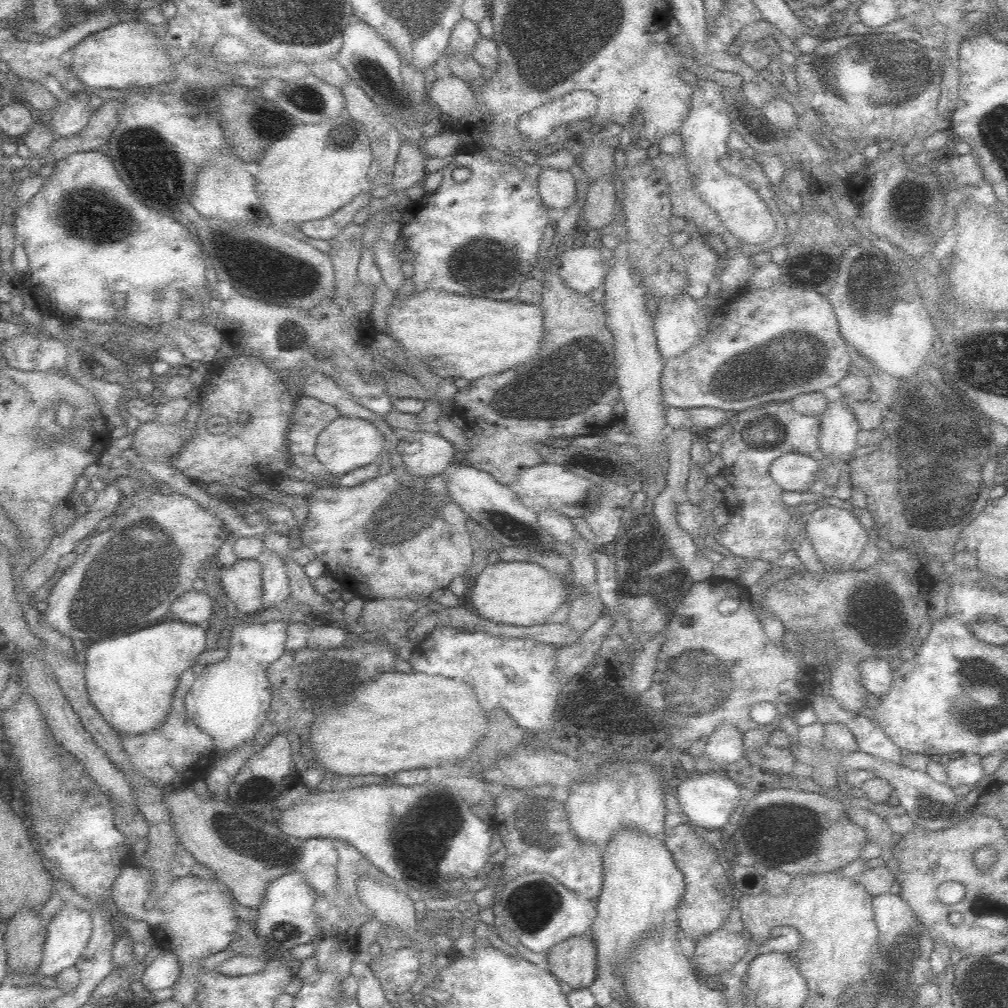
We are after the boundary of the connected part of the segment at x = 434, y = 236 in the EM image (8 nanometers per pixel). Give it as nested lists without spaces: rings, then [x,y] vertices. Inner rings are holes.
[[[462,150],[440,172],[444,180],[436,192],[424,194],[424,198],[416,202],[408,200],[408,206],[398,214],[402,234],[398,238],[396,254],[406,252],[406,260],[414,268],[414,274],[410,278],[416,288],[414,292],[444,290],[472,298],[478,296],[490,300],[516,300],[522,282],[530,278],[532,264],[536,264],[538,260],[552,210],[540,198],[538,182],[524,178],[520,168],[516,168],[510,160],[512,158],[502,158],[494,162],[484,150]],[[456,168],[468,168],[472,172],[470,180],[466,180],[464,184],[454,182],[452,174]]]

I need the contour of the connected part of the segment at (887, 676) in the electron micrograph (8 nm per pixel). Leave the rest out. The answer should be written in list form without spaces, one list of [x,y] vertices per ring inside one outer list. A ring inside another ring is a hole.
[[[864,658],[858,666],[860,674],[862,674],[862,684],[870,694],[876,696],[884,696],[888,692],[888,688],[892,686],[892,678],[894,678],[894,670],[896,668],[892,662],[888,660],[880,660],[880,658]]]

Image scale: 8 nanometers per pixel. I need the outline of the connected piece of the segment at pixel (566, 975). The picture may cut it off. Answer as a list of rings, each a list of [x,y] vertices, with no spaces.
[[[592,934],[572,936],[546,952],[548,972],[570,990],[590,988],[598,978],[598,952]]]

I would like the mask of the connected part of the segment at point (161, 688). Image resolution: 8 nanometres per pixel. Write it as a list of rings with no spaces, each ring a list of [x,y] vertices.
[[[172,620],[172,622],[160,622],[152,628],[140,630],[140,632],[128,634],[128,636],[104,640],[102,644],[94,644],[92,648],[88,648],[86,656],[82,658],[86,664],[84,674],[86,674],[88,696],[90,696],[92,704],[96,706],[96,710],[108,720],[112,730],[128,732],[128,734],[144,734],[144,732],[156,730],[166,720],[166,714],[172,708],[174,692],[184,676],[184,670],[190,668],[202,652],[212,650],[212,648],[208,648],[206,636],[208,634],[200,626]]]

